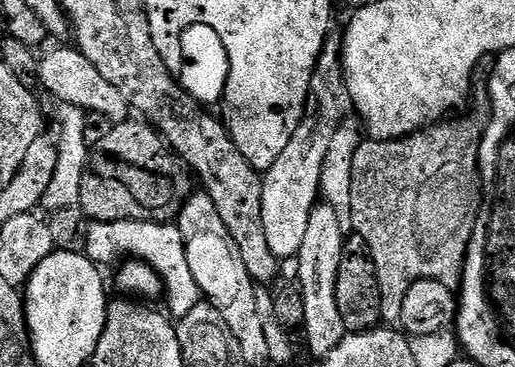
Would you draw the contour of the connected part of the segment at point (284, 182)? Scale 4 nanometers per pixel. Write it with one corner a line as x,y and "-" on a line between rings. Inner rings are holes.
331,32
326,38
324,47
316,59
316,67
312,71
310,96
306,103
306,115
302,118
300,127
296,127
296,135
288,139
288,147
272,163
270,169
265,170
262,177
262,210
264,211
264,235
268,238
268,247
272,255
280,259
297,258
300,246
304,244
304,234
308,232
308,215
312,215
315,205
319,204
321,194
321,173
324,171
328,151
331,150
332,139
342,121
351,116
354,100
348,91
348,83
342,66
342,33

